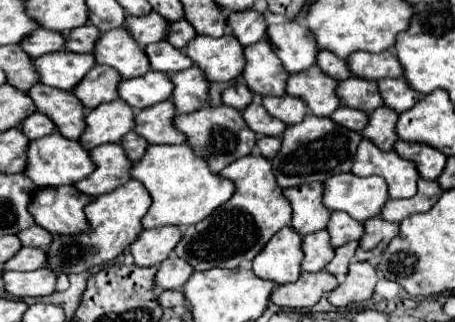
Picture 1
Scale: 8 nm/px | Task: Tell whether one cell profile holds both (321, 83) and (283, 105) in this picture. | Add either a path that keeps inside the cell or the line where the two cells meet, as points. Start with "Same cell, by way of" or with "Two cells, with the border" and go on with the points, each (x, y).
Two cells, with the border (285, 93), (291, 94), (293, 97), (298, 97), (304, 100), (304, 102), (308, 105), (309, 113)

